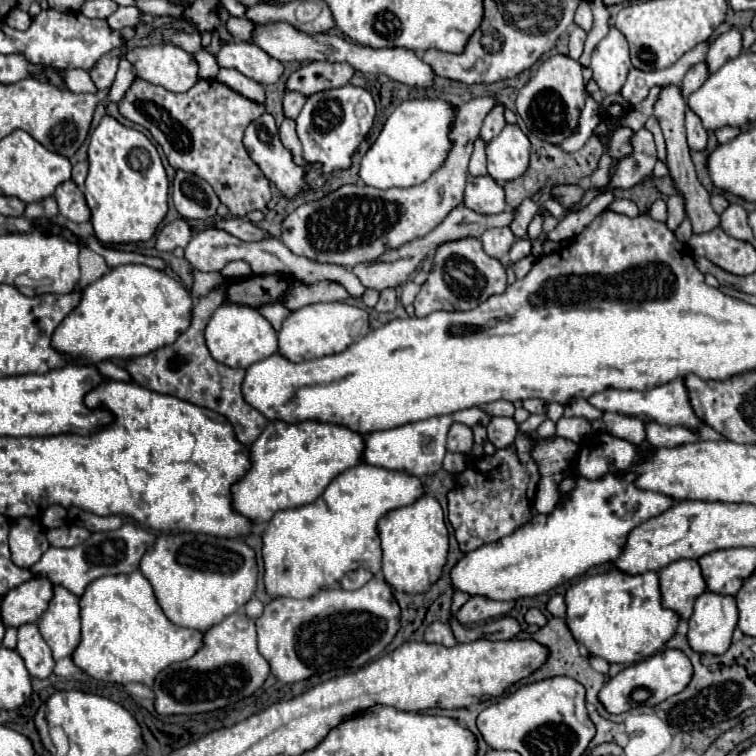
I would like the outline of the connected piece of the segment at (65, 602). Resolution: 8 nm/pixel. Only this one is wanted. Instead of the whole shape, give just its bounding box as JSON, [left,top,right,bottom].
[37,585,81,661]

